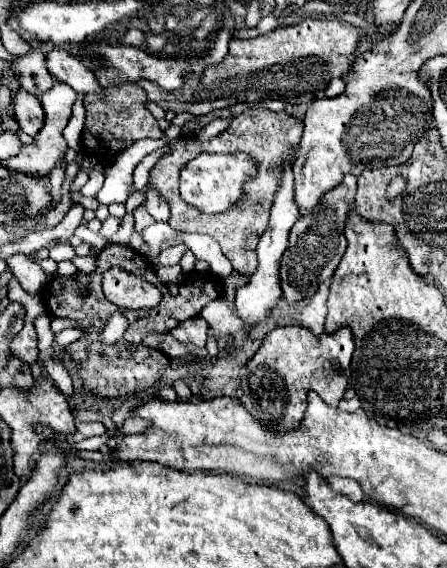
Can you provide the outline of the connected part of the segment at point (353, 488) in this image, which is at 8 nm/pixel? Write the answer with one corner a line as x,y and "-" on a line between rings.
331,476
327,478
331,490
339,492
339,494
345,494
347,498
351,498
353,502
361,502
363,500
363,492
361,492
361,486
351,480
351,478
337,478
337,476

